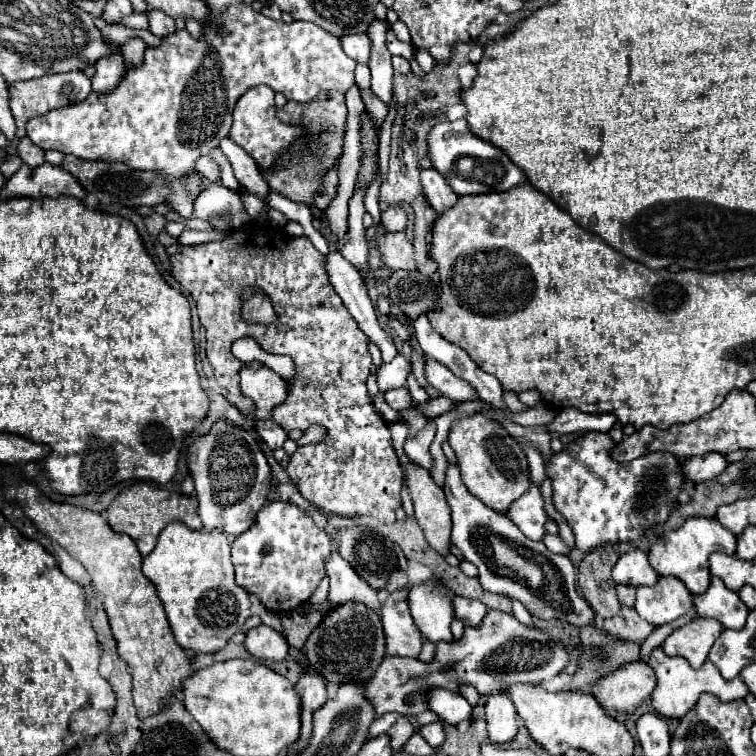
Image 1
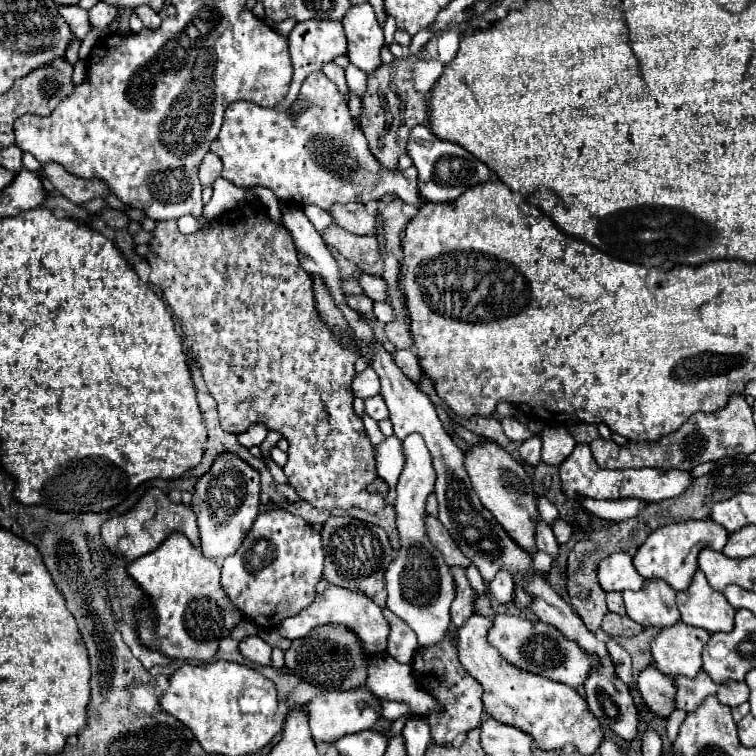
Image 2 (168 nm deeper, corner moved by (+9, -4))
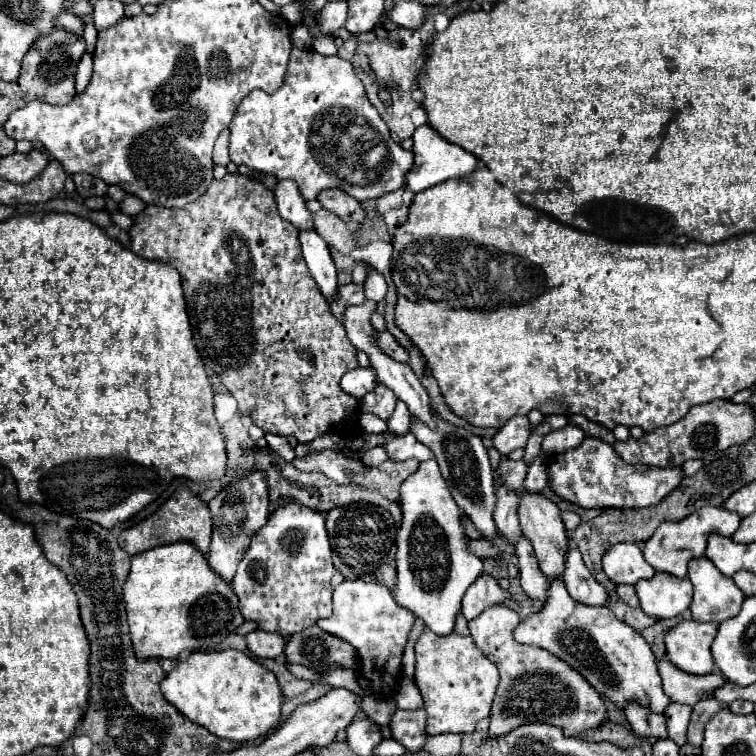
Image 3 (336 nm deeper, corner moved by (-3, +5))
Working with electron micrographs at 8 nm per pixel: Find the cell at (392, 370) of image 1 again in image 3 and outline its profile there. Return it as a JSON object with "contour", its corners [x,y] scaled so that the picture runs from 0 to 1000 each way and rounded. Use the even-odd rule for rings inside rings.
{"contour":[[[474,485],[468,491],[460,491],[450,504],[450,512],[474,528],[495,517],[497,509],[500,509],[500,496],[492,485]]]}

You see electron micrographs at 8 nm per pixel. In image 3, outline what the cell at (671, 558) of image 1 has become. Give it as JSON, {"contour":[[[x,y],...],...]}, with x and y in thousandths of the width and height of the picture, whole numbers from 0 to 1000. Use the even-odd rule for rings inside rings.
{"contour":[[[929,671],[902,689],[878,689],[865,702],[865,708],[854,716],[852,737],[868,755],[878,755],[878,758],[886,758],[894,763],[907,763],[910,742],[931,734],[937,710],[942,705],[955,708],[955,710],[968,710],[968,705],[976,700],[976,694],[979,694],[979,684],[974,679],[966,679],[958,671]]]}

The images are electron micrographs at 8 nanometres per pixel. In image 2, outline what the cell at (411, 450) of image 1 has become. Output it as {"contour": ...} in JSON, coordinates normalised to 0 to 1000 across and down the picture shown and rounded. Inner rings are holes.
{"contour":[[[542,574],[534,582],[534,603],[537,616],[524,640],[521,661],[529,728],[524,730],[524,738],[519,741],[513,754],[508,757],[513,783],[511,802],[550,836],[556,854],[574,854],[585,849],[590,831],[595,825],[595,799],[603,788],[603,770],[595,757],[595,749],[587,743],[582,728],[577,728],[577,722],[569,717],[561,696],[563,661],[574,651],[577,627],[569,611],[566,593],[561,590],[556,574]]]}

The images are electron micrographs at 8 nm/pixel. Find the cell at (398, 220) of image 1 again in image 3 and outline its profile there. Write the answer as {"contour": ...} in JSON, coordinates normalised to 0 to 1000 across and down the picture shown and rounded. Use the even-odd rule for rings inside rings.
{"contour":[[[434,250],[434,253],[423,255],[421,266],[429,271],[429,276],[444,282],[455,292],[479,295],[484,290],[484,279],[476,271],[476,266],[471,266],[468,261],[463,261],[460,255],[455,255],[450,250]]]}

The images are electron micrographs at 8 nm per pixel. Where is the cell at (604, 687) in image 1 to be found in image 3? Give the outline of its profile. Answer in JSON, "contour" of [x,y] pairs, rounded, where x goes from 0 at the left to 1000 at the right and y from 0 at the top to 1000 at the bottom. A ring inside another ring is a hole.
{"contour":[[[884,872],[870,874],[870,888],[876,896],[878,917],[889,927],[897,927],[902,933],[918,933],[929,925],[937,925],[939,914],[947,911],[947,906],[955,906],[960,901],[955,890],[939,890],[939,893],[905,890]]]}

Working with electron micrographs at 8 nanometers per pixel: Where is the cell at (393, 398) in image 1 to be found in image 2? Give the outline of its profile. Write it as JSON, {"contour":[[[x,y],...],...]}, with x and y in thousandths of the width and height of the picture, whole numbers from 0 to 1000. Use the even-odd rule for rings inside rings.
{"contour":[[[503,521],[500,524],[492,524],[492,526],[481,529],[481,532],[484,532],[484,548],[489,553],[495,553],[497,558],[513,553],[513,540],[511,540],[511,532],[508,532],[508,526]]]}

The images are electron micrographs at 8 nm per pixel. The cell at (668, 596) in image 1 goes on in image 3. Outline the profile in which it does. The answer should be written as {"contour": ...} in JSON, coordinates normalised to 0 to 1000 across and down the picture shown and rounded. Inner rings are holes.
{"contour":[[[868,758],[857,769],[841,771],[847,803],[857,816],[886,819],[907,808],[915,798],[915,771],[886,758]]]}

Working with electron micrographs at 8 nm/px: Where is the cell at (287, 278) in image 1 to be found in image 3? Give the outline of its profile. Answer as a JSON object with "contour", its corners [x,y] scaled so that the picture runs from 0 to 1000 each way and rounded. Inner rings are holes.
{"contour":[[[299,229],[294,239],[280,239],[270,263],[241,276],[196,271],[190,282],[177,287],[172,313],[180,337],[228,351],[238,361],[265,472],[312,525],[317,549],[331,549],[349,573],[389,575],[399,589],[410,589],[421,575],[439,570],[450,575],[474,573],[474,528],[450,515],[452,496],[474,485],[474,464],[418,382],[399,340],[394,308],[370,287],[357,250],[325,231]]]}

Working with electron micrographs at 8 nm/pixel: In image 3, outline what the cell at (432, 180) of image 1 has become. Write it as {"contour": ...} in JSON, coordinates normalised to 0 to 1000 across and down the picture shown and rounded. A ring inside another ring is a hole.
{"contour":[[[389,62],[376,115],[368,118],[365,126],[339,118],[315,139],[304,163],[304,213],[365,231],[368,237],[392,239],[402,263],[418,263],[423,253],[444,247],[474,266],[487,266],[537,247],[537,231],[545,226],[548,205],[521,189],[511,163],[487,134],[481,112],[466,83],[450,75],[426,75],[413,65],[399,67]]]}

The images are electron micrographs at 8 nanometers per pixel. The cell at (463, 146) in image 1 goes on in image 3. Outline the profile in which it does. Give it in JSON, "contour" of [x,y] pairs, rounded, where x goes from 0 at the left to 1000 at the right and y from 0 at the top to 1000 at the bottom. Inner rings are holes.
{"contour":[[[569,165],[553,168],[548,173],[548,179],[545,179],[545,187],[548,187],[545,200],[550,205],[550,221],[545,224],[545,229],[540,229],[540,250],[545,255],[556,255],[556,253],[561,253],[566,247],[587,242],[593,237],[616,237],[632,224],[632,210],[622,200],[611,197],[608,192],[601,192],[601,189],[590,187]]]}

